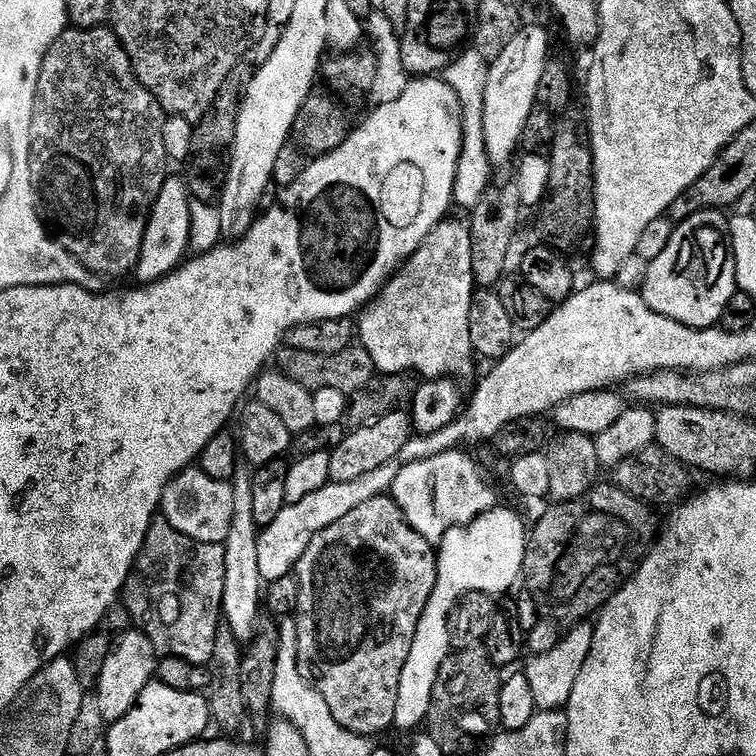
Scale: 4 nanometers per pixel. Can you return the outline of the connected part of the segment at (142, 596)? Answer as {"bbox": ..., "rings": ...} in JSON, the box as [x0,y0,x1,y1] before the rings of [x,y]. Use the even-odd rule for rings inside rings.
{"bbox":[122,518,226,666],"rings":[[[163,518],[153,519],[152,529],[144,540],[140,557],[136,559],[136,564],[124,583],[122,604],[132,616],[133,625],[147,634],[161,657],[205,666],[212,664],[216,635],[222,627],[226,590],[226,556],[222,556],[223,548],[223,544],[198,542],[174,530]]]}

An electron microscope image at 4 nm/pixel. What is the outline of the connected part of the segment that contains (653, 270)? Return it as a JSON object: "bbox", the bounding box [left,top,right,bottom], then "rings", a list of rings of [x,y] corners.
{"bbox":[642,208,738,328],"rings":[[[704,208],[673,227],[667,246],[650,260],[642,287],[646,306],[666,318],[691,328],[719,325],[726,302],[738,290],[732,253],[729,217],[723,211]]]}

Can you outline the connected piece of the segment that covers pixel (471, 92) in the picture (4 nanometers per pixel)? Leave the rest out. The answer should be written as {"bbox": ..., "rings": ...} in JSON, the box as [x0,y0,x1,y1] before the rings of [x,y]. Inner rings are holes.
{"bbox":[446,51,494,210],"rings":[[[465,51],[464,55],[446,69],[449,86],[458,94],[464,111],[464,154],[460,157],[456,188],[452,191],[455,207],[473,210],[482,200],[484,192],[494,180],[494,165],[488,158],[486,134],[484,133],[484,103],[486,102],[486,82],[489,65],[475,51]]]}

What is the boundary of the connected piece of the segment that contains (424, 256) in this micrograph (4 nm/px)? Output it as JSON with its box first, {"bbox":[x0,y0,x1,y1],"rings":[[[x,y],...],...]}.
{"bbox":[358,218,477,378],"rings":[[[445,218],[440,221],[440,225],[428,235],[422,242],[422,246],[418,246],[416,253],[406,261],[406,263],[393,275],[392,279],[381,288],[380,293],[375,300],[371,301],[359,313],[358,316],[358,340],[364,349],[370,354],[370,358],[374,362],[377,373],[387,374],[390,372],[407,372],[415,374],[420,378],[461,378],[472,368],[472,358],[474,359],[474,349],[471,342],[471,324],[474,317],[473,297],[477,292],[477,285],[474,274],[473,255],[471,254],[472,234],[467,223],[459,224],[453,218]]]}

